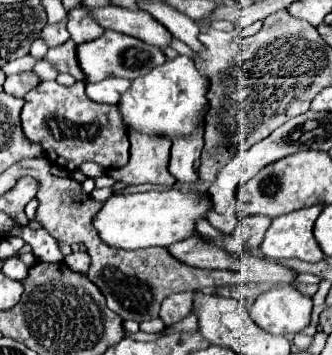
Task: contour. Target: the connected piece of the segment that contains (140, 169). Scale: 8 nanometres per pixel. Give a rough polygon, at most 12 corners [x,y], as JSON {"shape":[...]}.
{"shape":[[131,132],[127,166],[107,170],[127,186],[175,184],[169,138]]}

